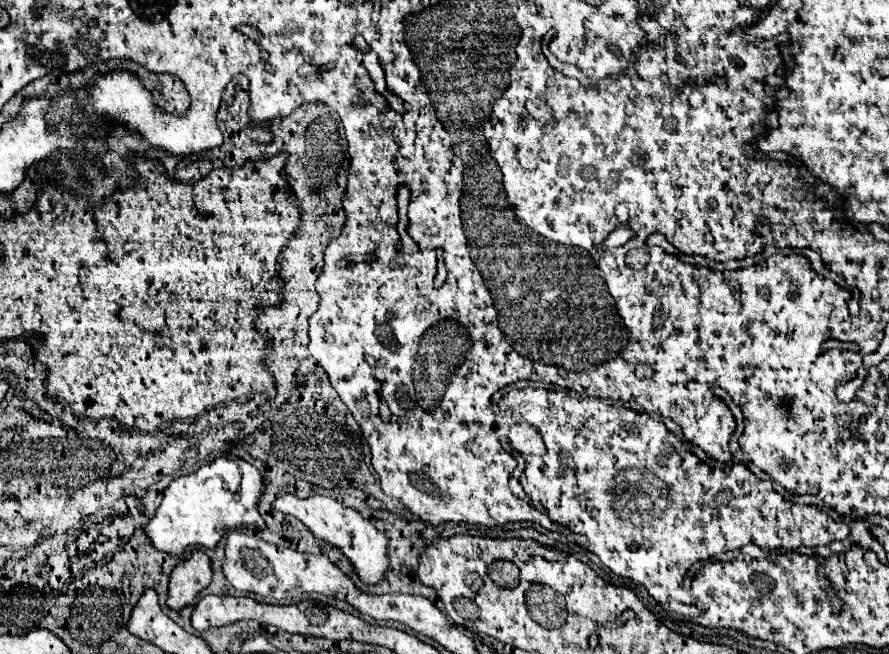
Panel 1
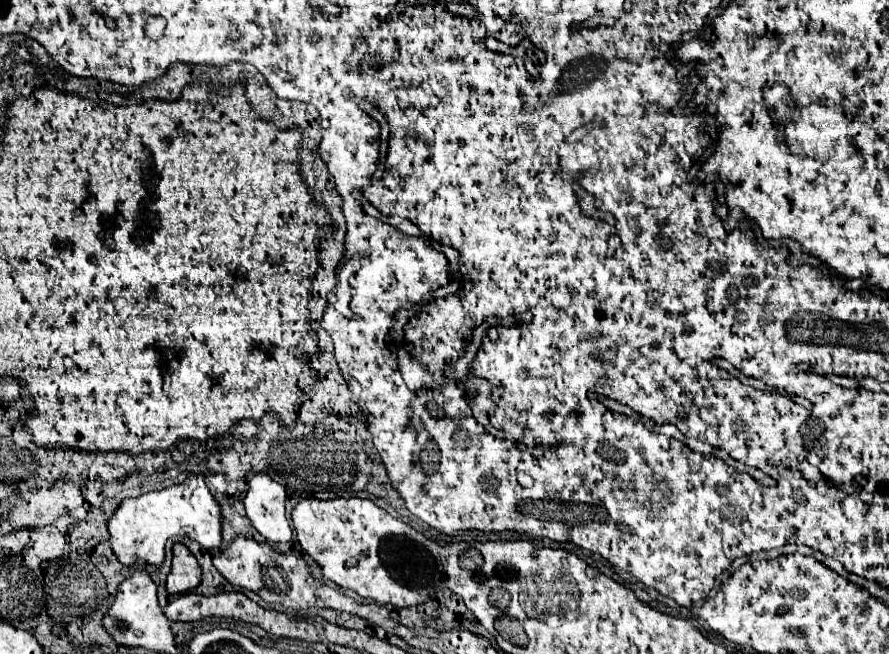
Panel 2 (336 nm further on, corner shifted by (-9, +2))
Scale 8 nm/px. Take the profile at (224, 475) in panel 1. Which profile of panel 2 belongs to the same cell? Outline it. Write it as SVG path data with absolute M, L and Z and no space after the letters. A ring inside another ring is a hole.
M190 474L182 484L140 494L138 498L122 500L114 510L114 516L108 520L108 534L112 552L120 560L120 564L132 566L140 560L152 566L160 566L164 562L164 544L170 536L182 534L190 540L196 540L200 546L212 550L218 548L222 542L220 526L220 506L206 488L204 476Z

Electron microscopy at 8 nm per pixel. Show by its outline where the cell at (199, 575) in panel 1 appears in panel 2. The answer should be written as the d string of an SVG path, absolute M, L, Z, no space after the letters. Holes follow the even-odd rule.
M174 544L172 548L172 570L168 574L166 588L170 594L184 594L188 590L194 590L202 580L202 570L192 556L192 552L184 544Z

